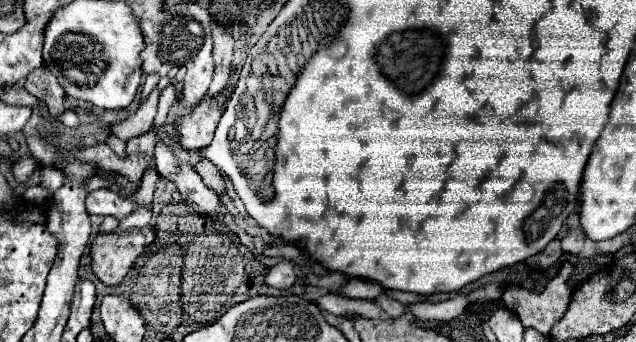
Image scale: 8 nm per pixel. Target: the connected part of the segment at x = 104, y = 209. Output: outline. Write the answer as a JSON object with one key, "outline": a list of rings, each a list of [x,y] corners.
{"outline":[[[148,170],[144,174],[140,190],[132,196],[118,196],[114,190],[102,188],[102,190],[92,190],[86,198],[86,208],[90,216],[114,216],[118,220],[130,216],[138,208],[152,208],[152,194],[154,186],[160,180],[158,172]]]}

